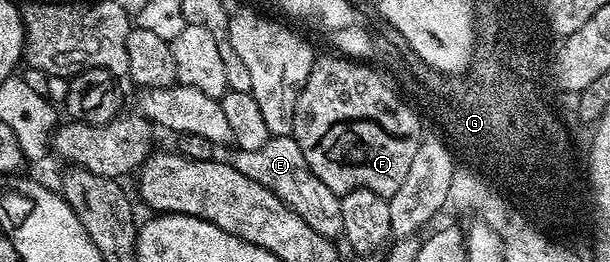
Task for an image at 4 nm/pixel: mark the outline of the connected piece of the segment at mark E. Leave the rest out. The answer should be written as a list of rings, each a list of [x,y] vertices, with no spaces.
[[[270,136],[268,143],[264,143],[264,147],[260,147],[256,151],[238,149],[235,154],[235,157],[232,157],[232,164],[236,167],[236,171],[240,171],[240,175],[248,175],[248,179],[256,179],[256,183],[260,183],[260,187],[268,187],[268,191],[272,191],[272,195],[276,195],[292,211],[296,211],[300,215],[300,219],[304,219],[304,223],[308,223],[308,227],[312,227],[312,231],[331,239],[342,237],[342,216],[340,215],[342,203],[339,194],[333,193],[328,187],[324,187],[324,183],[320,183],[320,179],[316,179],[312,167],[308,167],[308,159],[304,159],[304,151],[300,151],[298,140],[294,136]]]

